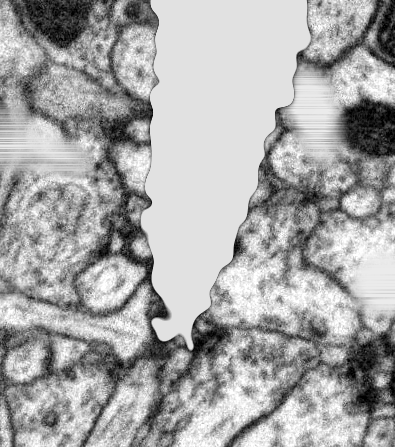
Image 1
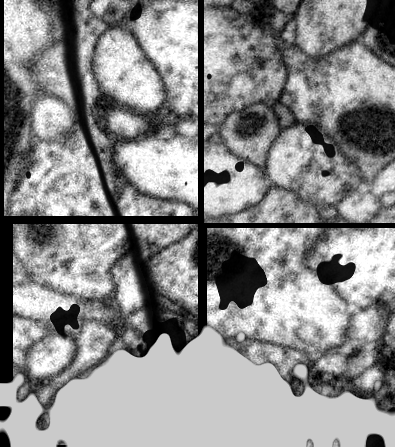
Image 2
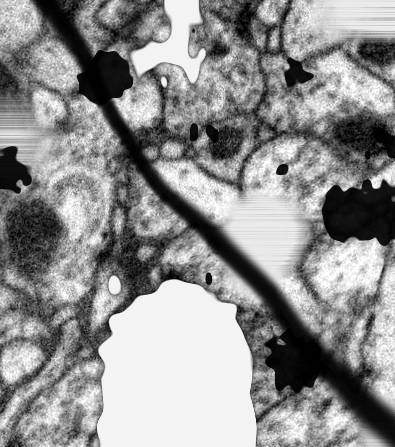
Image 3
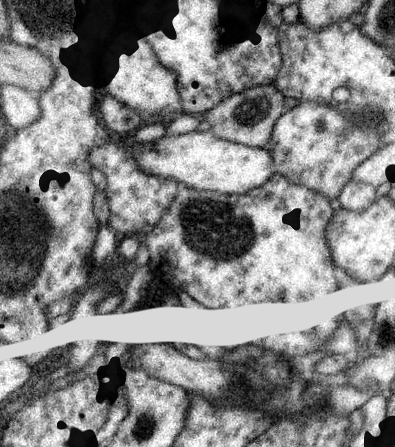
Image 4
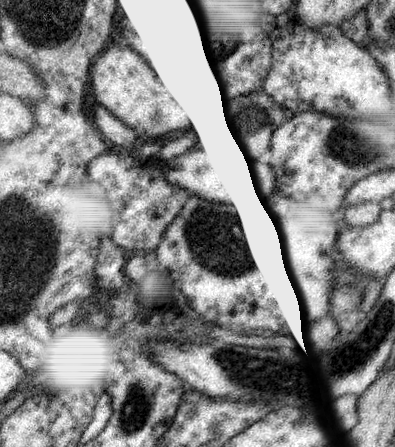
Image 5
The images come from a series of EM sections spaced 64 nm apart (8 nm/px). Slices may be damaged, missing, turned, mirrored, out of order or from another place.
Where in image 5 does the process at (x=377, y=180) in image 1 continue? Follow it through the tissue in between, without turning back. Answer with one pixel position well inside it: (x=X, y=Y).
(x=320, y=70)

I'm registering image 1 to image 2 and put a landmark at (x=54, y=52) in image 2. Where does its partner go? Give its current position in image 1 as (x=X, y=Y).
(x=32, y=67)

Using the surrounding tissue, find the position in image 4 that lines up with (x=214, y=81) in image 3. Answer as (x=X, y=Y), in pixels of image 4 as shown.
(x=232, y=61)

